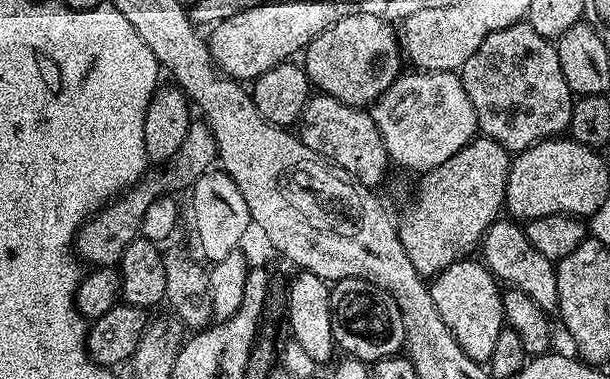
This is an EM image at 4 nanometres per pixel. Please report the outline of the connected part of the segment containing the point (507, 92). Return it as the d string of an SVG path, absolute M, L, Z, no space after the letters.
M527 21L489 34L464 63L459 76L476 111L478 130L486 138L503 145L510 153L525 151L531 144L543 139L556 138L569 128L575 97L560 68L557 48L550 40L535 32L535 29L531 29Z

